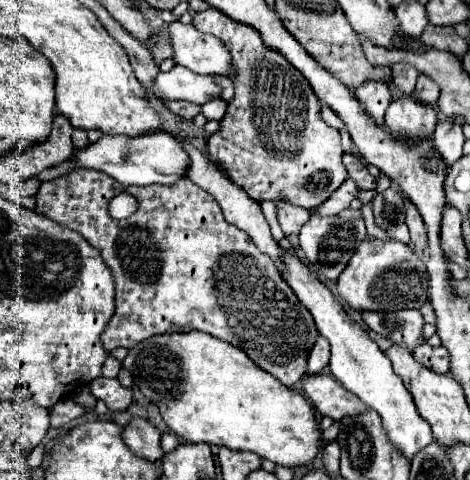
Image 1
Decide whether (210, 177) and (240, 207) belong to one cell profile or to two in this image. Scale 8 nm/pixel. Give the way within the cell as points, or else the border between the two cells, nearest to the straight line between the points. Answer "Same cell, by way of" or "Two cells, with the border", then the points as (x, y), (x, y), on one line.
Same cell, by way of (227, 191)

